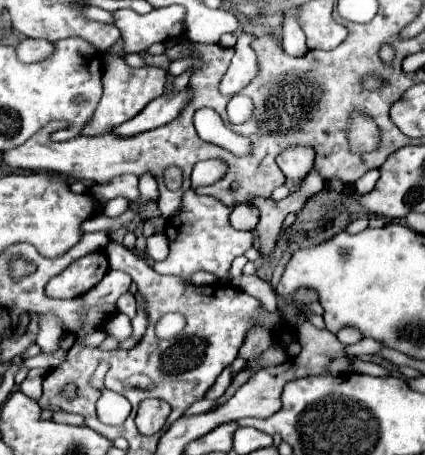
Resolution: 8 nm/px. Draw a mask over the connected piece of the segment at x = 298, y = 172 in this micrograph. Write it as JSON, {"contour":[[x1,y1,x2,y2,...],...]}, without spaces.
{"contour":[[296,146,290,150,284,150,278,158,276,158,280,170,284,172,284,176,288,180,294,180,294,184,302,182,310,170,314,168,314,152,310,148,304,146]]}

